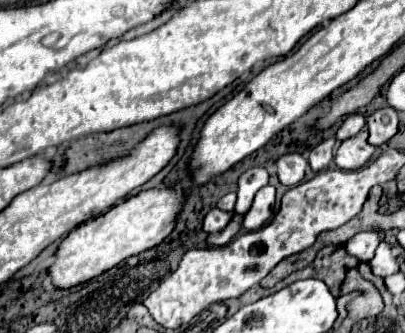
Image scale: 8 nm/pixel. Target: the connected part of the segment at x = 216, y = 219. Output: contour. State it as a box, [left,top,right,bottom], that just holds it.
[204,208,234,234]

